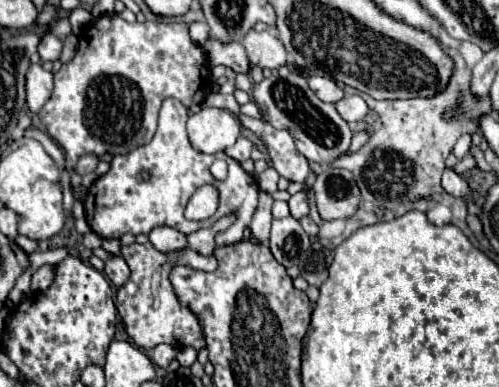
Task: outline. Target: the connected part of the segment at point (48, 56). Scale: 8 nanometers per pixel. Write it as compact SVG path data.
M48 32L48 34L44 34L44 36L40 38L38 52L40 52L40 58L42 58L42 60L54 62L54 60L60 58L60 52L62 52L62 40Z

